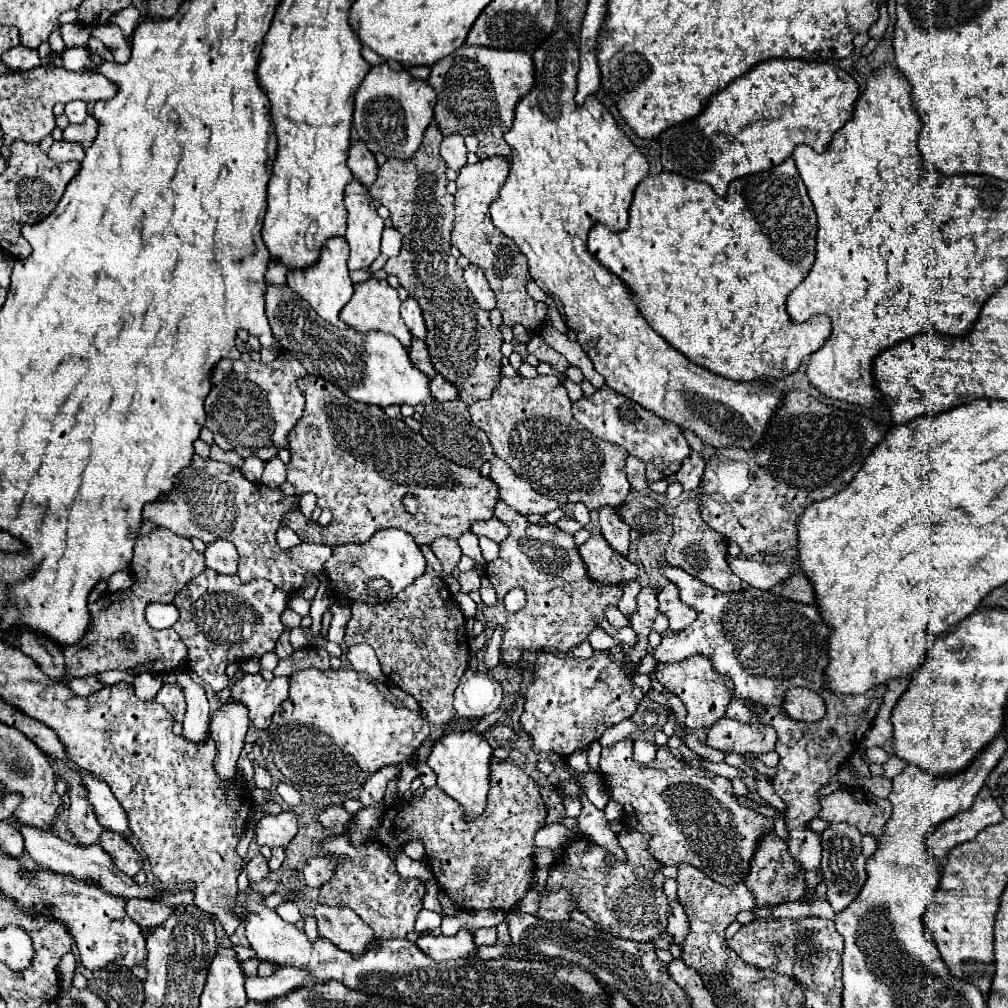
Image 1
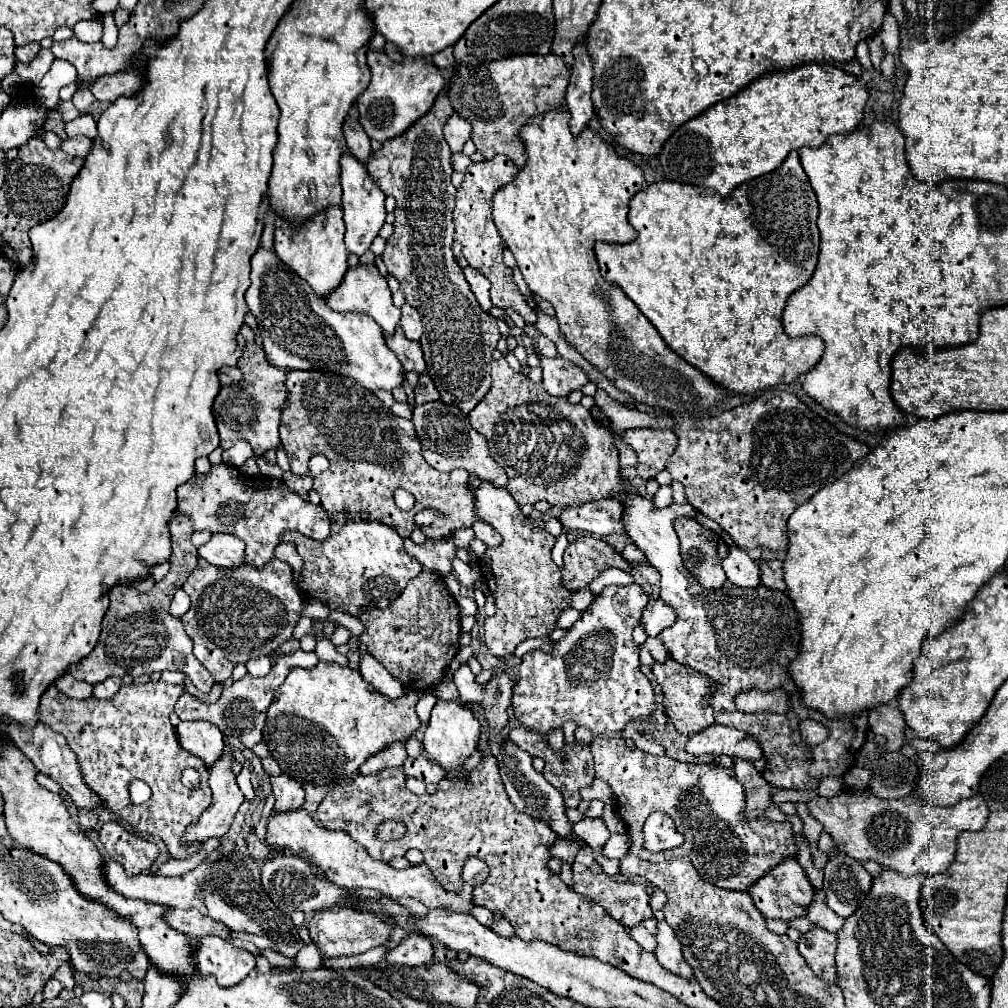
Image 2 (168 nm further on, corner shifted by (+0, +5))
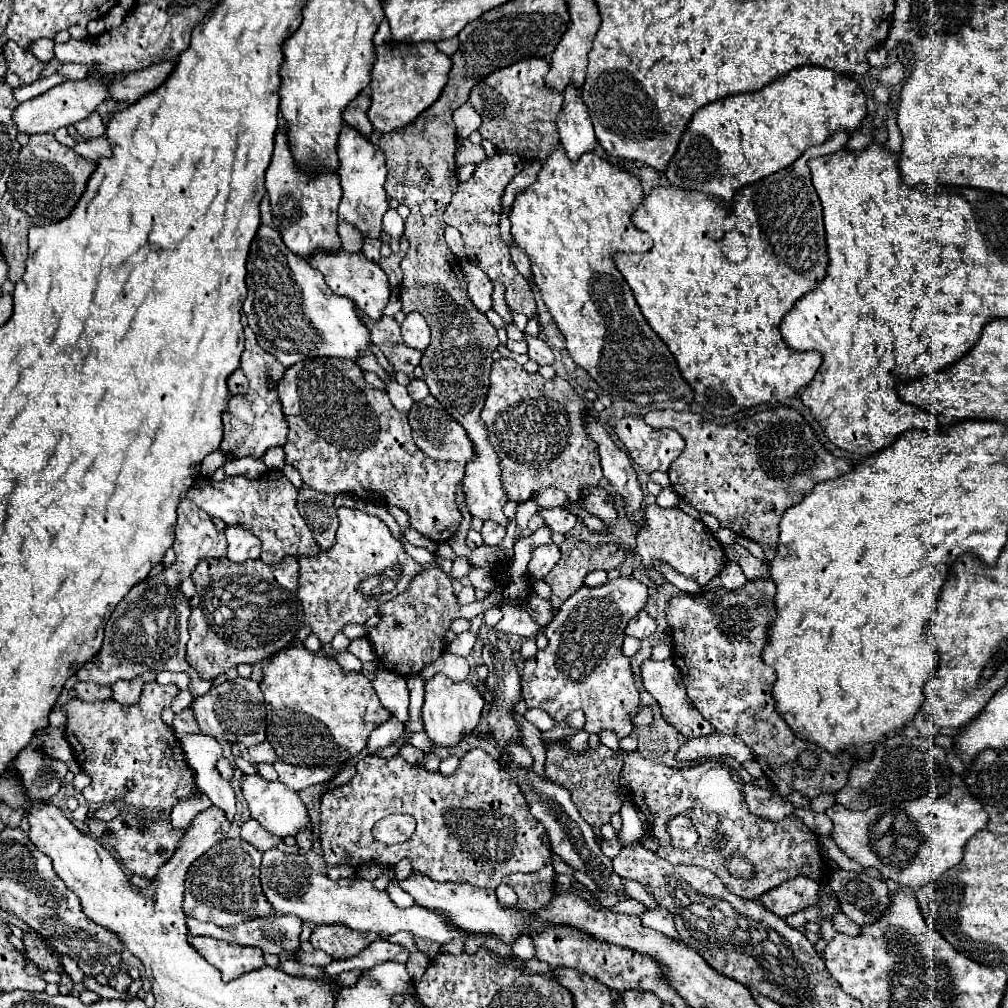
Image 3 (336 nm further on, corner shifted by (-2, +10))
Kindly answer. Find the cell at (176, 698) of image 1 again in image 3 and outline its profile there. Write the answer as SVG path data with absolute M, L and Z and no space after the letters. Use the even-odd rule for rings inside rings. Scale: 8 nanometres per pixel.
M237 677L233 681L217 685L203 697L197 697L189 705L189 709L199 723L199 731L213 735L215 739L223 739L243 747L255 747L265 741L265 705L259 681Z

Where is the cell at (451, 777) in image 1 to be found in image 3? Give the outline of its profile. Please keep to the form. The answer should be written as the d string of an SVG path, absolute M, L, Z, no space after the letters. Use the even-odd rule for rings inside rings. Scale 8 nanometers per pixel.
M435 675L429 681L425 681L425 703L421 709L425 733L437 747L455 747L477 727L483 705L485 701L471 681L455 683L445 675Z

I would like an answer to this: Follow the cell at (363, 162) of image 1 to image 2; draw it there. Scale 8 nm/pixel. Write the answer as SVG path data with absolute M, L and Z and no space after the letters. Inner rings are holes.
M347 118L343 122L343 132L345 132L345 140L347 140L347 148L349 152L363 164L367 164L369 156L371 156L371 144L369 144L369 136L365 134L365 130L361 128L357 118Z

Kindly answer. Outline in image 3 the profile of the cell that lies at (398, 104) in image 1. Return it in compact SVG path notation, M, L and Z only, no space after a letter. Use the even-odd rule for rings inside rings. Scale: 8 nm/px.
M389 41L377 47L377 61L371 75L371 107L367 111L369 121L379 133L401 129L415 121L415 117L437 101L447 75L451 71L451 59L441 53L435 43L397 43Z

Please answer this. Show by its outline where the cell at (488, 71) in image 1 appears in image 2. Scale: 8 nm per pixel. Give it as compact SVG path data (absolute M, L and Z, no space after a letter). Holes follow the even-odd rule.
M555 54L511 56L481 66L463 64L453 76L449 100L455 112L469 120L469 124L473 126L471 140L475 142L477 152L481 152L485 158L505 154L517 164L517 168L523 168L527 156L519 132L529 118L563 106L567 80L569 68Z

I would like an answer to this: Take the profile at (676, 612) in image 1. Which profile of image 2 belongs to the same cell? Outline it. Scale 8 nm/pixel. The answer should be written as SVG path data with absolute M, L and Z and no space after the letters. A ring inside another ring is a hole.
M651 600L645 612L641 614L639 626L647 632L647 636L657 636L661 630L671 626L673 620L675 620L675 612L669 606L665 606L663 600Z

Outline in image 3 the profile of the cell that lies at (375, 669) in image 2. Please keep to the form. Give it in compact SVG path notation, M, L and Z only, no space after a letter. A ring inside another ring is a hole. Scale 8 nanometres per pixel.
M375 661L375 677L373 677L373 689L377 697L381 699L383 707L391 709L391 713L401 721L409 721L409 691L403 677L399 677L393 671L387 671L379 667L379 661Z

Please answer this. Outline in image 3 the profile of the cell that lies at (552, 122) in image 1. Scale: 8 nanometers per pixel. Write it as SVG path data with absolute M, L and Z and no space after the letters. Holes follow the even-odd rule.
M559 143L545 159L535 183L517 193L509 221L513 241L529 257L539 293L557 327L563 331L567 351L571 353L573 361L583 367L605 393L635 401L641 407L651 407L669 399L687 397L691 395L691 387L683 379L667 345L649 327L647 319L639 311L633 291L625 283L623 275L615 269L611 259L611 253L615 251L651 249L651 237L637 229L629 219L635 207L639 207L641 199L643 187L635 175L605 161L595 151L587 151L577 161L571 161Z

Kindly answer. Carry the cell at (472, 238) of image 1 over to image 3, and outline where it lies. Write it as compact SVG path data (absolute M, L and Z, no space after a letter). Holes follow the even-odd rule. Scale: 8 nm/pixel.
M495 153L493 157L487 157L485 161L477 163L477 169L473 171L471 179L465 183L459 183L451 203L445 209L445 223L451 227L457 227L463 241L465 241L465 253L467 259L483 269L493 281L503 283L505 287L505 299L509 307L515 313L523 313L527 317L537 315L537 305L533 299L533 291L515 269L507 245L499 237L499 215L501 215L501 195L507 187L507 183L523 169L523 163L517 155L511 153Z

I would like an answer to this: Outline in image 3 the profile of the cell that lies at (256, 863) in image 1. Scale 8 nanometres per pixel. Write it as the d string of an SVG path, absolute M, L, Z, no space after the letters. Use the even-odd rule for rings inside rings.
M249 819L249 821L245 821L245 823L241 825L241 837L243 837L249 845L253 845L255 849L259 849L261 853L267 851L267 849L277 847L279 843L283 843L283 839L271 835L265 827L261 827L259 823L255 823L255 819Z

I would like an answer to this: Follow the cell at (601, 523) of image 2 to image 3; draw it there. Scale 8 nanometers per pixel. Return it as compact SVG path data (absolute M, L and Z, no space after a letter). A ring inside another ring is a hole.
M555 507L555 509L543 509L539 515L545 519L545 525L549 525L557 533L569 533L573 525L577 523L577 515L573 515L565 507Z

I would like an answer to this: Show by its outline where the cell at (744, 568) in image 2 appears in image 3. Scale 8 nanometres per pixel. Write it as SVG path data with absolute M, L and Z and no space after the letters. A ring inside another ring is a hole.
M729 561L729 563L723 567L723 571L719 573L719 577L721 577L721 585L723 585L727 591L735 591L735 589L743 587L743 585L749 581L749 579L743 575L741 565L735 563L735 561Z

